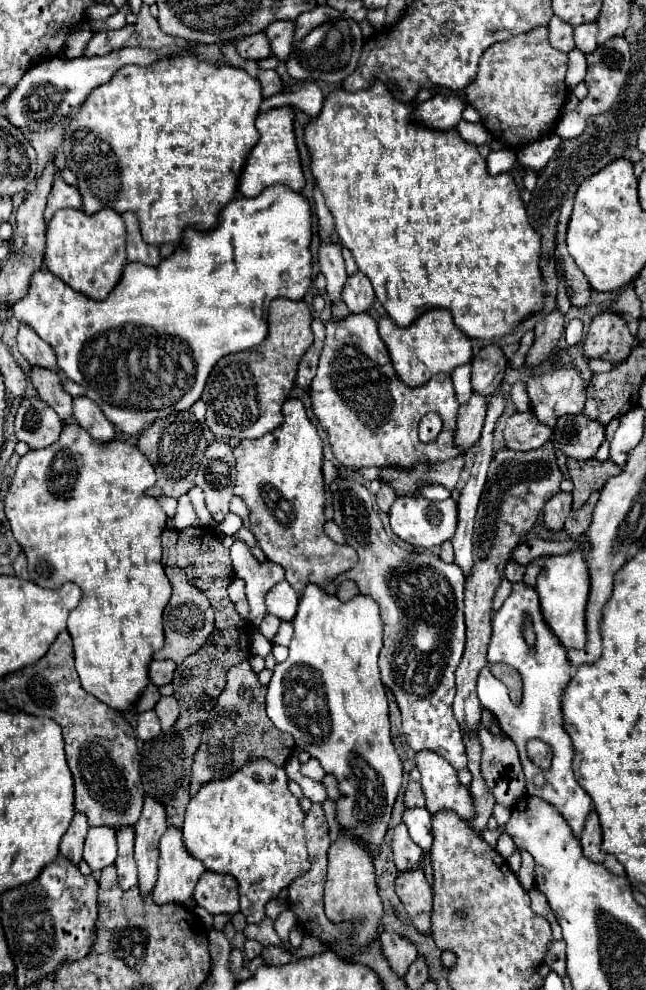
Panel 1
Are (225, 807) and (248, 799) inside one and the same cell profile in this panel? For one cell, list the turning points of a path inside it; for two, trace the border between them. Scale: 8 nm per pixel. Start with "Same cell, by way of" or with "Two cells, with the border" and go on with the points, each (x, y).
Same cell, by way of (238, 805)

